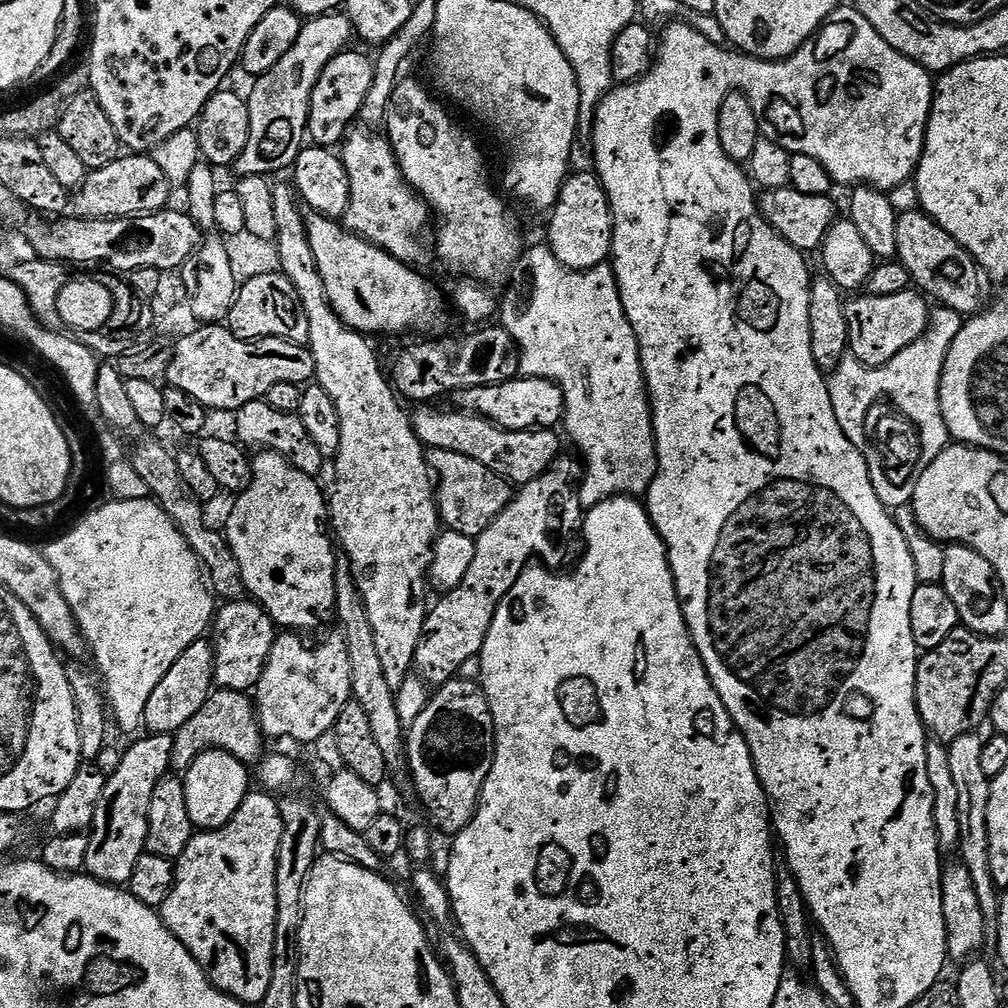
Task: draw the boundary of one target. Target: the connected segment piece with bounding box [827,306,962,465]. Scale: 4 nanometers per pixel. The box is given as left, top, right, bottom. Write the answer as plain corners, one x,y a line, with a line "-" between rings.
936,306
928,317
928,328
902,354
886,362
881,368
868,368
858,361
846,358
827,377
830,390
830,402
834,406
834,418
838,418
838,426
851,433
860,424
864,411
881,402
890,402
916,426
923,431
923,463
934,462
938,454
950,447
948,427
942,418
940,409
940,379
946,362
946,354
958,338
962,327
962,316
950,308

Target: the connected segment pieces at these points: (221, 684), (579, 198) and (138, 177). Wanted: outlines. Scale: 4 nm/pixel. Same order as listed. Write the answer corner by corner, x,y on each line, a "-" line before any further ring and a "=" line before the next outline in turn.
245,598
221,603
210,625
215,687
226,692
251,693
260,680
277,635
276,625
255,600
=
573,171
564,185
560,187
560,193
556,199
556,205
551,208
548,220
548,237
546,243
549,250
566,266
575,272
585,272
591,268
596,268
605,263
612,255
612,211
608,205
608,199
604,193
604,188
600,184
600,179
596,177
595,171
588,172
=
124,154
114,162
101,168
93,168
87,173
84,183
75,189
70,200
70,208
82,220
121,220
127,216
150,216
154,212
163,212
169,207
168,199
174,192
166,174
158,167
158,162
148,154

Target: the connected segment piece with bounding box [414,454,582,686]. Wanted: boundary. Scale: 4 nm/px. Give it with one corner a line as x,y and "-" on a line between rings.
567,454
561,455
541,476
523,485
502,514
486,526
483,534
475,537
476,553
474,562
470,562
470,570
466,570
466,578
462,578
454,590
443,593
424,617
414,672
425,685
439,686
450,682
467,660
479,657
496,607
529,567
531,552
540,552
540,562
545,565
556,564
563,558
572,532
579,533
582,528
578,487
581,479
581,461
571,460

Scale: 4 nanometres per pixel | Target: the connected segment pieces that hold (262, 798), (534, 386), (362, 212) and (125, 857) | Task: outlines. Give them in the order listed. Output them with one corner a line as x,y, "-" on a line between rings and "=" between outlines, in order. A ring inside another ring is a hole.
263,790
249,791
248,797
242,802
242,806
230,818
228,824
223,824
220,828
211,830
200,830
193,835
191,842
186,846
186,850
175,861
176,881
170,890
170,898
158,909
164,924
190,950
190,954
198,962
198,966
204,968
208,976
208,981
220,992
233,996
236,1000
241,1000
245,1006
258,1006
262,998
266,998
266,990
270,986
270,970
272,969
272,959
274,958
274,930
276,929
276,919
278,918
278,906
276,905
276,863
278,862
278,846
282,842
282,818
280,817
280,805
275,795
=
533,376
502,382
498,386
482,386
474,390
455,393
461,409
476,413
483,420
511,432
534,432
552,430
563,421
564,395
549,380
536,380
-
556,424
556,425
555,425
=
372,130
362,131
366,132
349,131
342,141
342,149
344,148
342,159
350,180
350,200
346,214
342,217
343,227
368,243
376,245
377,248
384,249
403,264
415,265
417,263
415,260
420,256
420,244
416,241
416,236
423,234
428,220
430,224
430,209
400,175
400,163
396,161
396,155
392,153
392,145
387,139
383,135
375,136
=
144,734
136,739
140,738
125,750
120,765
104,781
102,798
98,798
83,871
101,884
126,886
130,882
130,874
134,874
138,858
146,851
150,798
154,798
154,786
158,786
163,776
169,775
172,767
174,739
171,735

